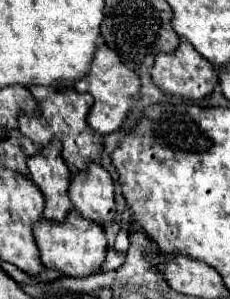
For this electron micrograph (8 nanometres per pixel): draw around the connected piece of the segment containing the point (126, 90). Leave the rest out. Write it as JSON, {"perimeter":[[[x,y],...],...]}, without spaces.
{"perimeter":[[[98,46],[96,58],[92,62],[90,74],[86,74],[80,82],[76,82],[78,92],[88,92],[94,96],[94,106],[88,114],[88,124],[102,136],[118,132],[120,126],[124,124],[128,112],[138,104],[140,100],[140,78],[136,72],[128,70],[120,58],[108,48],[108,46]]]}

